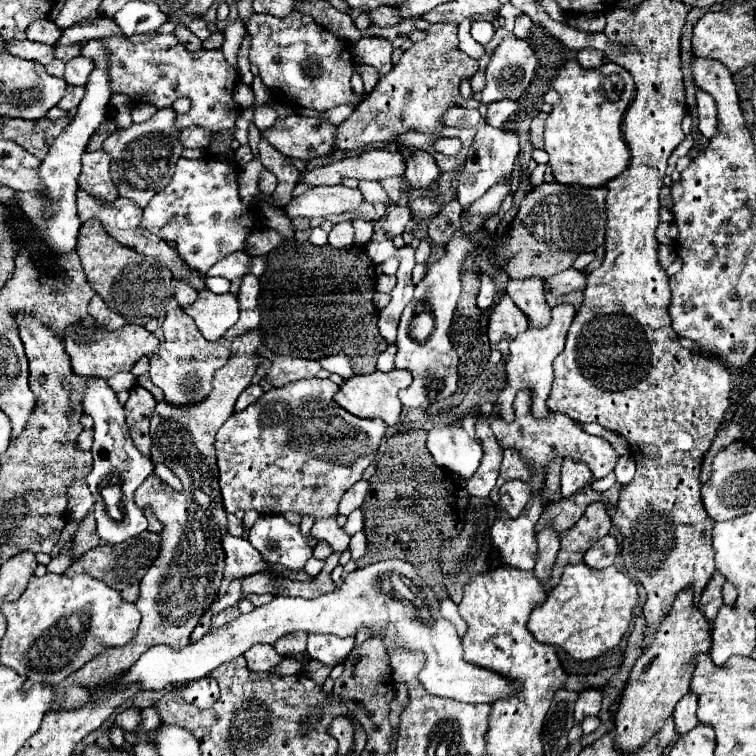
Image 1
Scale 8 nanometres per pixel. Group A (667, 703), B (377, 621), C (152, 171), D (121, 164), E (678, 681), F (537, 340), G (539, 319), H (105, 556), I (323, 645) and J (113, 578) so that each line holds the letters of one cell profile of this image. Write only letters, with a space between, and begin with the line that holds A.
A E
B
C D
F
G
H J
I

